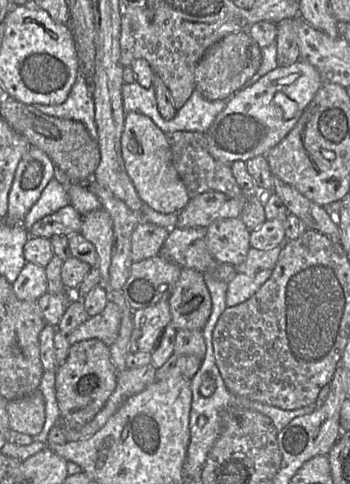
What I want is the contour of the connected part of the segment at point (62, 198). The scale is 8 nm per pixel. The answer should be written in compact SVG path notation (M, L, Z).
M52 178L25 215L22 226L28 231L38 220L69 204L68 186Z

